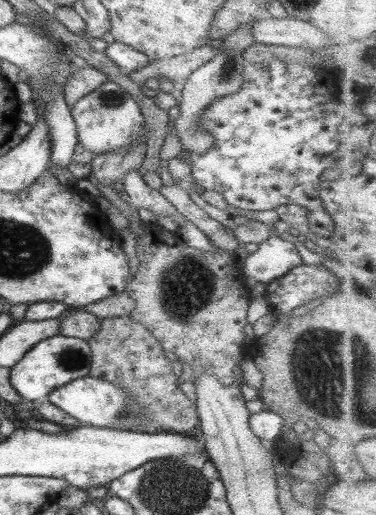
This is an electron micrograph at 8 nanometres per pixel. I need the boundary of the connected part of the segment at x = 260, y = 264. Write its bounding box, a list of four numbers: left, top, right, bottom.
[242,236,302,285]

